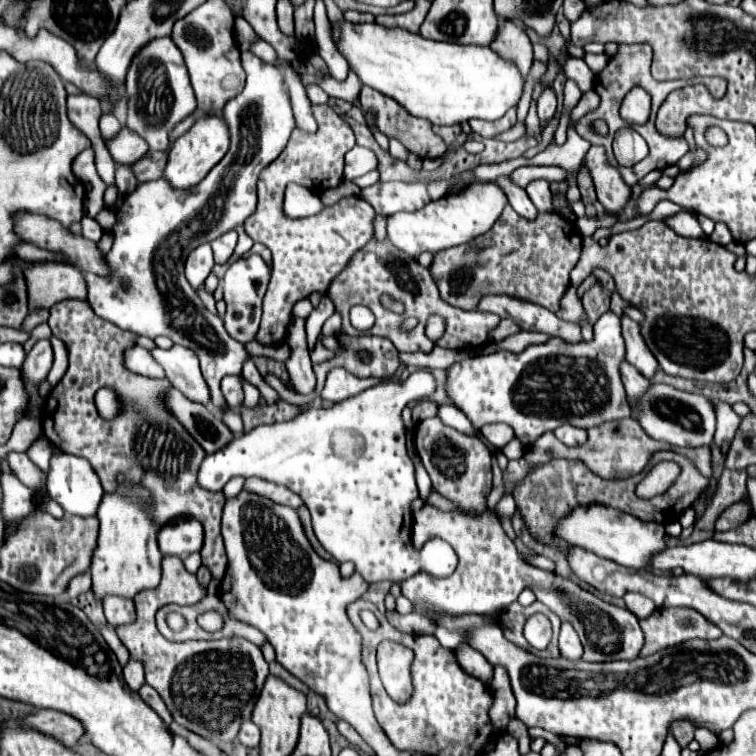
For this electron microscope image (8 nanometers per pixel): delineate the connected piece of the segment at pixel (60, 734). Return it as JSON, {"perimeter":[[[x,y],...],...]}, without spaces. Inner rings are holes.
{"perimeter":[[[40,709],[34,715],[28,715],[22,723],[28,727],[34,727],[46,735],[52,735],[54,739],[58,739],[62,745],[66,745],[70,749],[84,735],[84,725],[80,725],[78,719],[74,719],[72,715],[66,715],[62,711],[60,713],[52,711],[52,709]]]}

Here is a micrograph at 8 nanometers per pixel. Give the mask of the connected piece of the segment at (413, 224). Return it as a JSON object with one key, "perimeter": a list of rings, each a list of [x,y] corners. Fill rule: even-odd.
{"perimeter":[[[476,183],[456,195],[446,195],[438,201],[428,203],[424,209],[416,213],[394,213],[388,217],[388,239],[404,253],[418,257],[424,251],[436,253],[446,247],[462,245],[472,241],[474,237],[492,229],[502,209],[508,205],[508,197],[498,183]]]}

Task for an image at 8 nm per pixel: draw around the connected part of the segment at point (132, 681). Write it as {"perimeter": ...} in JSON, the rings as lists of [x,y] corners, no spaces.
{"perimeter":[[[128,661],[124,667],[124,681],[132,691],[138,691],[144,685],[144,669],[138,661]]]}

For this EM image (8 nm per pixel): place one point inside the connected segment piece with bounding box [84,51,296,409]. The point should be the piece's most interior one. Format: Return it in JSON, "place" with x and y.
{"place":[147,293]}

